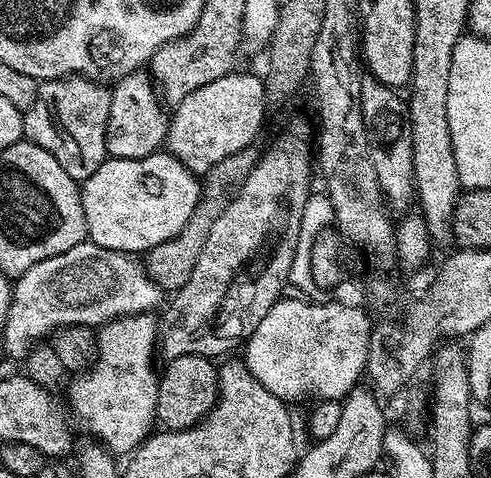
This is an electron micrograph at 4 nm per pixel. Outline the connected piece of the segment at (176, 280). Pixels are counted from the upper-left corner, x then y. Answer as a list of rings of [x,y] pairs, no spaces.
[[[251,146],[240,150],[224,158],[224,162],[216,162],[212,170],[204,173],[204,179],[201,181],[202,197],[198,200],[198,205],[188,226],[184,226],[184,230],[180,230],[176,238],[168,242],[160,242],[160,246],[151,248],[149,252],[145,253],[146,272],[158,283],[163,293],[173,294],[184,286],[184,282],[188,282],[192,269],[196,267],[196,261],[200,259],[200,250],[204,250],[204,242],[208,242],[208,234],[212,234],[212,226],[216,218],[220,218],[220,214],[228,210],[232,198],[236,198],[240,186],[244,186],[248,174],[257,164],[260,152],[259,149],[256,149],[257,147]]]

